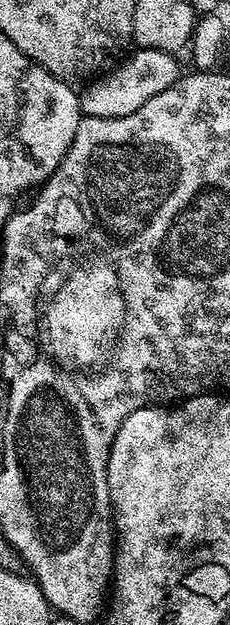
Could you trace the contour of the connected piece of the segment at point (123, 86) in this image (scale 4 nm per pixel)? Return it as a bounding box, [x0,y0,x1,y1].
[79,49,180,118]

